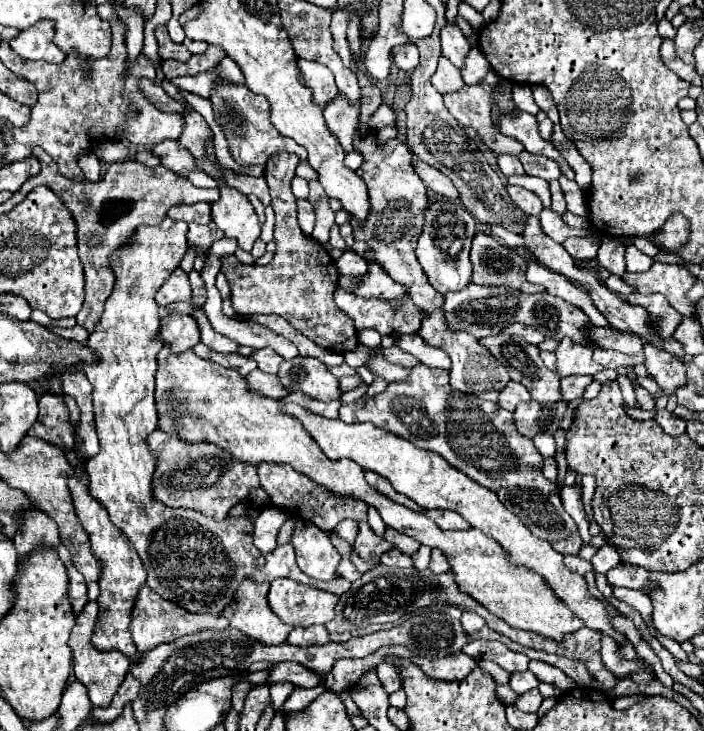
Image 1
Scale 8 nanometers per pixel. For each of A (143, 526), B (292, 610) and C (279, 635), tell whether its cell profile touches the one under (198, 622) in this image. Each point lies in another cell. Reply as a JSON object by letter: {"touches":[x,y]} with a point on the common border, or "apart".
{"A":{"touches":[179,604]},"B":"apart","C":{"touches":[227,619]}}

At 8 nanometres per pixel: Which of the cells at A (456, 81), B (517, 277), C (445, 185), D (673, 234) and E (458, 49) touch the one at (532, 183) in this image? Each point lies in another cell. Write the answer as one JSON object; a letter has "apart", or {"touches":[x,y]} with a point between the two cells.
{"A":"apart","B":"apart","C":"apart","D":"apart","E":"apart"}

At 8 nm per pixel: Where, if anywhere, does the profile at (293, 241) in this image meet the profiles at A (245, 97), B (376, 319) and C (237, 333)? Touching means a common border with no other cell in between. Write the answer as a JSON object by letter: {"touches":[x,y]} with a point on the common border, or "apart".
{"A":{"touches":[273,154]},"B":{"touches":[343,312]},"C":{"touches":[223,256]}}

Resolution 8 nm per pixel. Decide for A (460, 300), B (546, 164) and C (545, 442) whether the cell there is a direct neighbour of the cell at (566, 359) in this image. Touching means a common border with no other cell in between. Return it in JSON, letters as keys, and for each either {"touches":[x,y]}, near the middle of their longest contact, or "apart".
{"A":{"touches":[574,341]},"B":"apart","C":"apart"}

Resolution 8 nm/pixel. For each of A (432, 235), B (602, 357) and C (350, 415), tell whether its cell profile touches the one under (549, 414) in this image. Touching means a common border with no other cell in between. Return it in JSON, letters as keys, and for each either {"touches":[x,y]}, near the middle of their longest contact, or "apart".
{"A":"apart","B":"apart","C":{"touches":[517,430]}}

